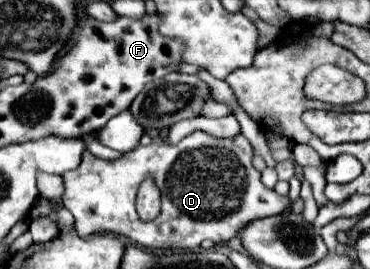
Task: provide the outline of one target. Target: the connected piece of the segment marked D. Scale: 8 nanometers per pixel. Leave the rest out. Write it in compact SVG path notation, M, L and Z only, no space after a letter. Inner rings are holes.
M193 131L185 139L181 139L177 145L167 143L167 139L157 139L147 147L137 147L129 153L125 153L121 159L105 161L95 157L93 153L83 153L83 161L77 169L67 171L63 175L65 179L65 193L61 197L63 205L73 213L75 217L75 231L79 237L87 237L91 233L115 233L125 235L131 239L131 243L143 247L151 253L177 253L183 249L197 249L205 239L211 239L213 243L225 243L233 239L239 229L253 219L279 215L291 207L289 197L277 195L273 189L267 189L261 183L259 171L251 165L253 159L253 147L243 137L243 133L235 135L233 139L227 139L225 145L217 145L217 139L207 135L205 131ZM153 177L155 185L161 191L161 215L153 221L141 221L135 211L135 193L143 179Z

